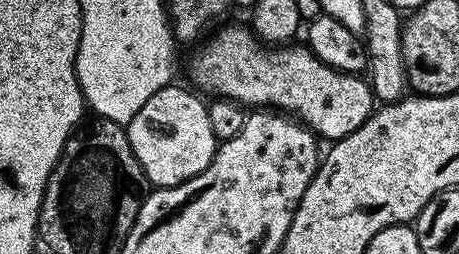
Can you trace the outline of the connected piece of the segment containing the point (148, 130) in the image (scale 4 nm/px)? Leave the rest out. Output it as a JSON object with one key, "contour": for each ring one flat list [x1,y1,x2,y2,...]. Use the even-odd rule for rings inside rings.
{"contour":[[168,85,162,87,157,93,153,93,153,97,149,97,149,101,145,101,143,108,133,116,131,122,125,127,127,140,141,165,146,182,155,189,176,187,189,181,197,173,201,173,215,156,217,146,213,128,209,125,207,103,204,100,199,100,200,96,194,90,186,91,183,87,175,86]]}

